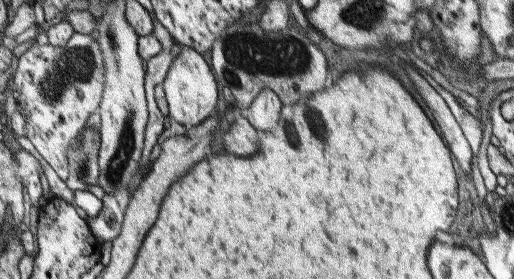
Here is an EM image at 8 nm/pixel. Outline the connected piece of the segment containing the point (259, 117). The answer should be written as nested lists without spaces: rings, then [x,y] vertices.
[[[266,88],[260,91],[250,107],[243,108],[239,113],[254,126],[254,129],[270,131],[279,123],[282,108],[280,98],[274,91]]]

